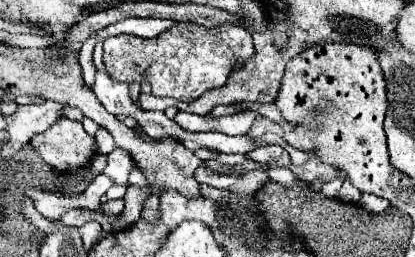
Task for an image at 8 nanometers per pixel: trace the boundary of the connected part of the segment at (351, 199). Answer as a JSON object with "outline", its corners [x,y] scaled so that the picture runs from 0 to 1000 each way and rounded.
{"outline":[[[834,696],[829,712],[824,712],[824,735],[819,735],[819,751],[814,751],[814,774],[839,790],[860,790],[870,767],[870,747]]]}

